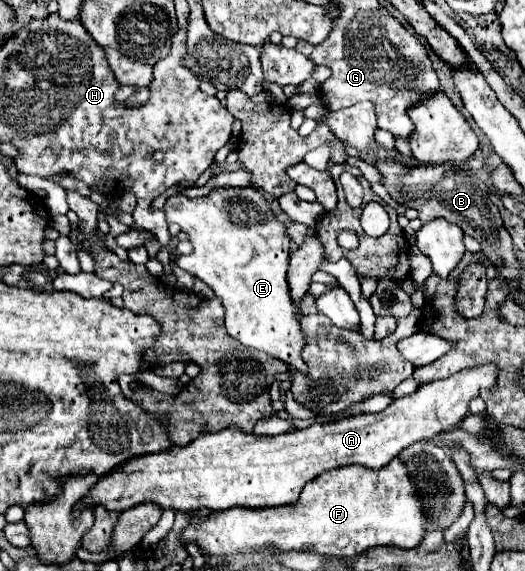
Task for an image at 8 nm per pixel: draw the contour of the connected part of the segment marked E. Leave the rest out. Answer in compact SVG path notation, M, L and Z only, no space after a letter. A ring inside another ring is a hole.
M249 186L215 188L203 198L173 194L167 198L163 212L167 222L179 224L193 244L193 252L179 256L177 266L213 288L225 306L229 336L247 348L263 350L305 372L307 366L301 362L305 336L287 284L291 238L287 236L285 222L273 214L263 192Z

